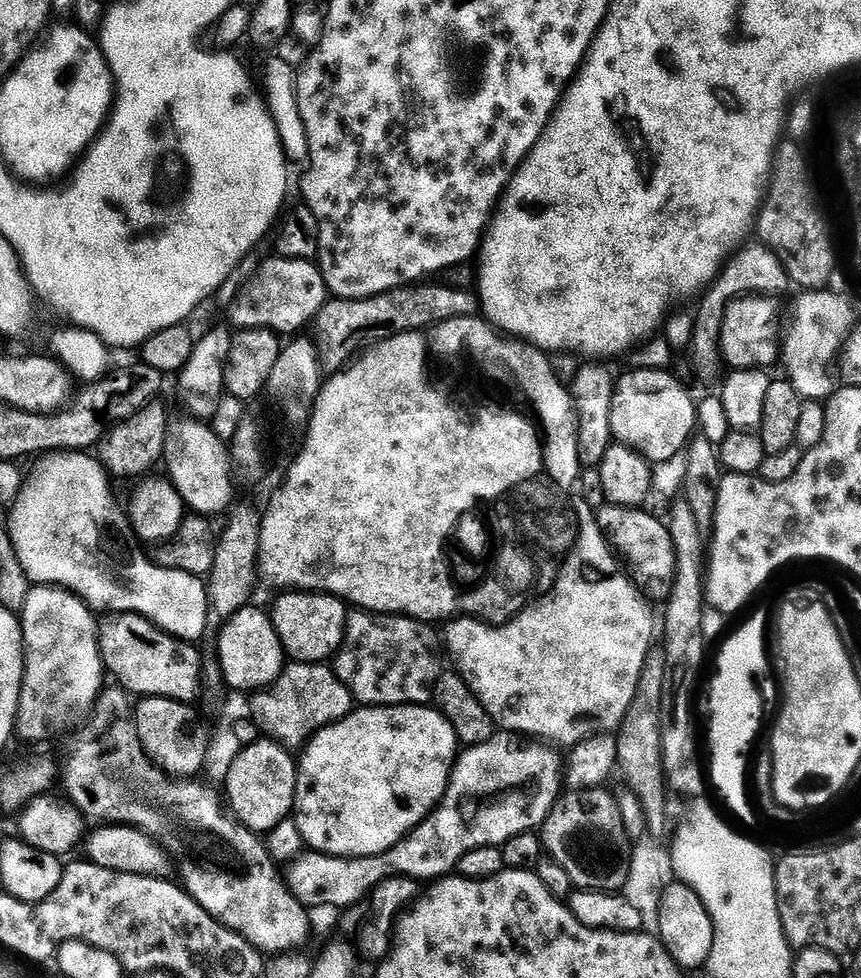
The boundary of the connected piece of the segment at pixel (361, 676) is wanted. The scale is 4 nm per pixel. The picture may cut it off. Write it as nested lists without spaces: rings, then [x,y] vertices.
[[[349,611],[344,640],[334,657],[334,671],[357,705],[365,708],[389,708],[403,704],[432,704],[432,691],[438,682],[442,640],[431,623],[391,612]]]

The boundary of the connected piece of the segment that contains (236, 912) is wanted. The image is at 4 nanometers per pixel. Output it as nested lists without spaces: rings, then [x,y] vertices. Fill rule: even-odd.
[[[266,867],[248,874],[241,871],[244,880],[224,880],[228,888],[220,888],[212,900],[204,900],[203,907],[213,918],[224,924],[231,932],[236,932],[244,941],[260,954],[292,954],[310,937],[308,911],[296,900],[287,883],[275,872],[275,867]]]

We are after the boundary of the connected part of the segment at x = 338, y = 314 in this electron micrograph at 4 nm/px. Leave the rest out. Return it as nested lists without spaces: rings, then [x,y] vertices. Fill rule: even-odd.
[[[417,282],[361,300],[325,300],[314,321],[314,347],[321,369],[325,373],[335,374],[365,346],[407,332],[423,332],[435,328],[437,324],[445,324],[447,320],[453,320],[456,316],[470,316],[477,311],[478,300],[475,295],[455,292],[452,288],[443,288],[440,284],[432,283],[436,282]]]

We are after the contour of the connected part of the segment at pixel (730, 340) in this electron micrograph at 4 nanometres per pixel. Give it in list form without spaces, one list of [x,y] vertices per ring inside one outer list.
[[[744,294],[732,300],[725,310],[718,343],[723,361],[729,369],[758,368],[771,369],[771,364],[781,359],[782,332],[780,323],[784,320],[784,308],[772,294]]]

